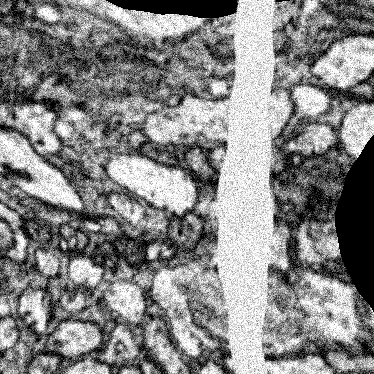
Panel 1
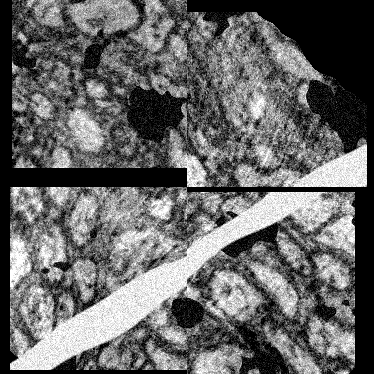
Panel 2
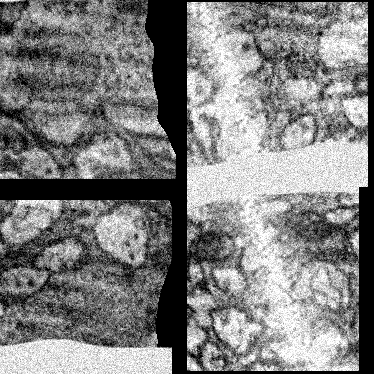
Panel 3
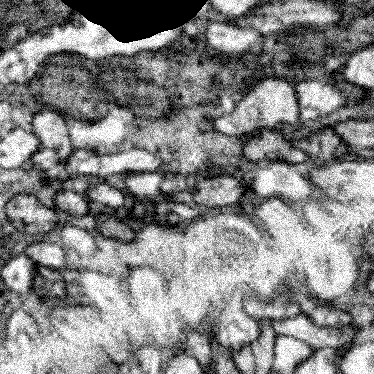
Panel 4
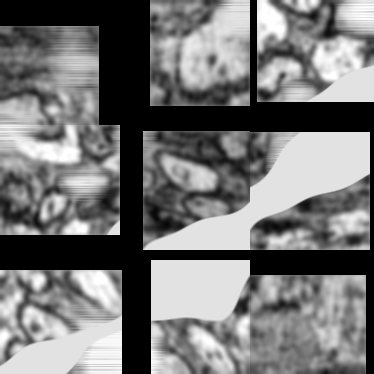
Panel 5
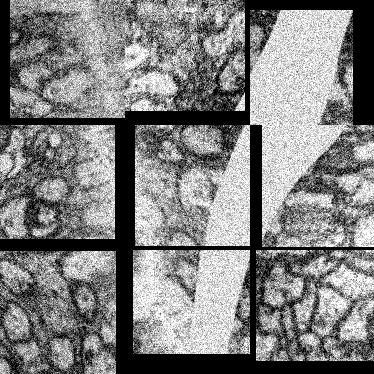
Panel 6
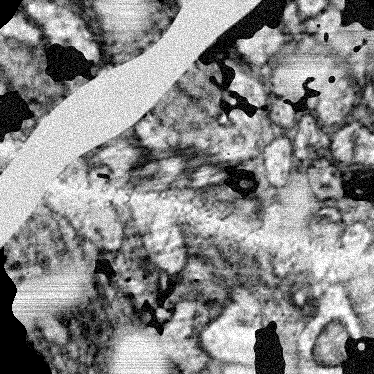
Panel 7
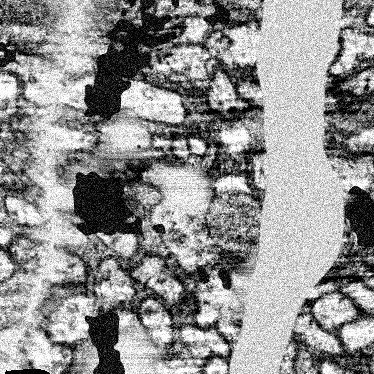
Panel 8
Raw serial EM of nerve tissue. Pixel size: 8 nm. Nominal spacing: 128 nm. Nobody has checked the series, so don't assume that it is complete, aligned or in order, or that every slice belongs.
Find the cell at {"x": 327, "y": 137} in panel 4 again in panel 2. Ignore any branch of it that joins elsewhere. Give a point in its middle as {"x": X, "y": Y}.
{"x": 291, "y": 253}

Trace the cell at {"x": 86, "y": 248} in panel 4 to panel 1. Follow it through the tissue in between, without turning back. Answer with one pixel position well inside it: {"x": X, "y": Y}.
{"x": 89, "y": 275}

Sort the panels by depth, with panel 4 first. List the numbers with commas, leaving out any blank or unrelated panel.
4, 6, 2, 8, 7, 1, 5, 3

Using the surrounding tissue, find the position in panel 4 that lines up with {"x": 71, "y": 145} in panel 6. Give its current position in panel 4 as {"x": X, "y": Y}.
{"x": 53, "y": 213}

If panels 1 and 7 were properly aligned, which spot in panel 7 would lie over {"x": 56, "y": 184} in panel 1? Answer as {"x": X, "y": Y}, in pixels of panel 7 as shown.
{"x": 235, "y": 287}

